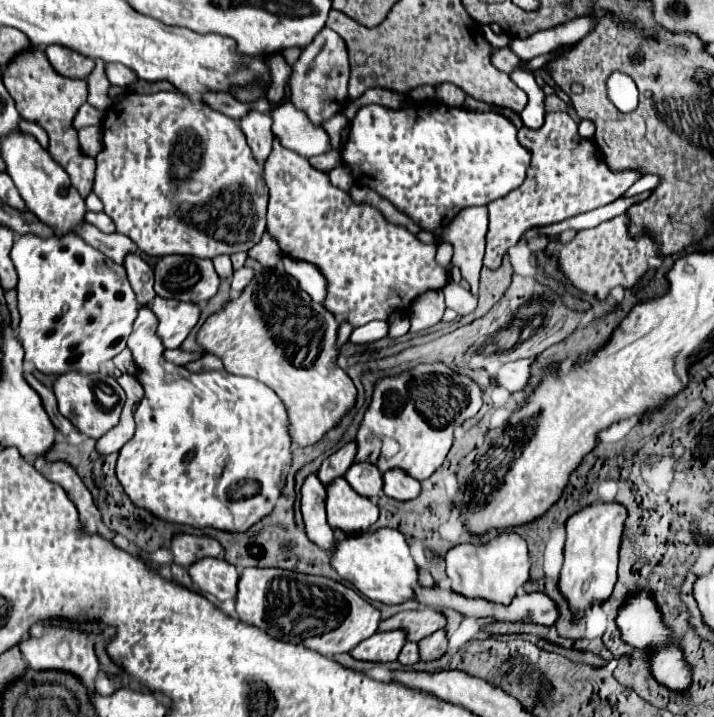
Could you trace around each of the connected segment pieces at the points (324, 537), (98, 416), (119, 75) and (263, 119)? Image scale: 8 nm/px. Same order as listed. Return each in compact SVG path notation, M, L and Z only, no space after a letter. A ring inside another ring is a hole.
M309 475L301 489L301 513L307 527L307 537L317 547L333 551L337 541L325 517L325 497L325 485L321 485L317 475Z
M65 373L57 377L53 393L57 397L59 411L63 413L63 417L67 417L81 433L91 439L99 439L107 431L111 431L119 423L119 415L125 405L125 391L121 389L121 385L113 377L101 373Z
M117 63L105 65L105 75L107 75L111 85L119 85L119 87L127 87L133 81L137 81L137 77L131 69L127 69L125 65L117 65Z
M251 111L247 113L241 121L241 131L247 137L247 143L253 151L253 157L263 165L271 153L271 145L273 145L273 133L271 133L271 117Z

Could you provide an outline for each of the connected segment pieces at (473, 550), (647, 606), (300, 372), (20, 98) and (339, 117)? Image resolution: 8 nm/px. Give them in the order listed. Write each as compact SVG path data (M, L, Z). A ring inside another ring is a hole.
M501 533L487 545L457 545L447 553L447 577L451 579L451 591L463 597L509 605L529 579L527 543L517 533Z
M649 589L629 593L627 603L619 609L619 615L615 621L617 621L617 629L621 633L623 643L649 655L649 669L651 669L653 679L657 683L663 683L669 691L677 691L681 695L687 693L687 689L691 685L691 665L685 661L681 643L673 635L671 625L667 625L667 621L663 619L663 613L661 613L653 593Z
M279 267L279 277L277 269L271 269L271 279L267 269L257 271L255 281L245 287L239 299L229 301L223 311L205 321L197 333L197 343L207 353L217 355L229 373L253 377L271 387L287 407L293 445L307 447L337 427L357 401L353 381L337 365L337 329L339 321L321 303L313 303L297 287L297 281ZM311 343L315 343L315 363L295 363L297 355L305 347L309 351Z
M33 49L33 53L25 53L25 57L17 57L13 65L7 65L3 71L3 83L11 97L15 99L17 111L23 119L39 123L49 133L49 155L63 165L69 173L73 187L85 199L93 191L93 177L95 177L95 158L83 155L77 141L77 131L73 129L71 121L77 109L87 101L87 81L85 79L67 79L61 77L51 63L47 61L41 49Z
M345 113L333 115L333 119L327 119L325 123L321 123L321 127L325 129L325 133L329 133L331 147L341 151L343 143L347 141L347 135L349 135L349 119L345 117Z

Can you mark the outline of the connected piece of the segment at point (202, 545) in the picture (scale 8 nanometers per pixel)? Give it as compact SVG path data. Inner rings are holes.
M175 535L173 543L171 543L173 555L175 555L175 563L181 567L191 567L195 561L205 559L205 557L215 557L215 559L223 559L225 551L223 547L209 537L193 537L193 535Z

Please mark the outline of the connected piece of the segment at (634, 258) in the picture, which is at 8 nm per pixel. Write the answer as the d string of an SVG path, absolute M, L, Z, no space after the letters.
M619 215L593 229L577 231L575 239L569 243L561 243L555 239L549 243L547 251L559 257L561 271L569 277L569 281L577 289L597 299L605 299L615 285L633 287L639 281L639 277L649 269L647 259L657 255L655 241L651 237L641 235L637 239L631 239L627 227L629 227L629 217Z

